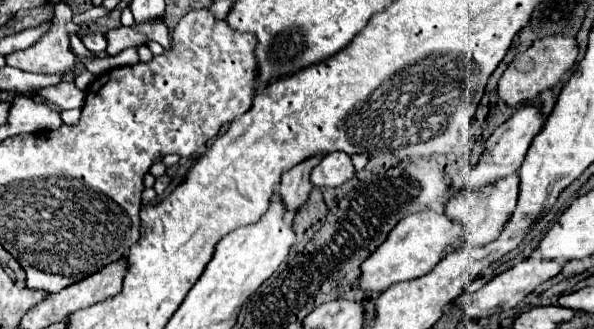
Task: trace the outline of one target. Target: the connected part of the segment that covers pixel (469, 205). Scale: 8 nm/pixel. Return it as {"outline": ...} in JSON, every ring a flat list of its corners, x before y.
{"outline":[[510,174,510,176,504,176,504,178,498,178,496,182,492,184,486,184,486,186,480,186,480,188,466,188,462,190,458,196,450,198,446,202,446,208,444,208,444,214,448,218,454,218,458,222,464,224,464,234,462,238,456,242,456,246,452,248,458,248,460,244,470,244,470,246,484,246,488,242,494,240,494,236,498,236,502,232,502,226,504,222,508,222,510,214,514,212,514,206,516,206,516,200,518,200,518,174]]}

